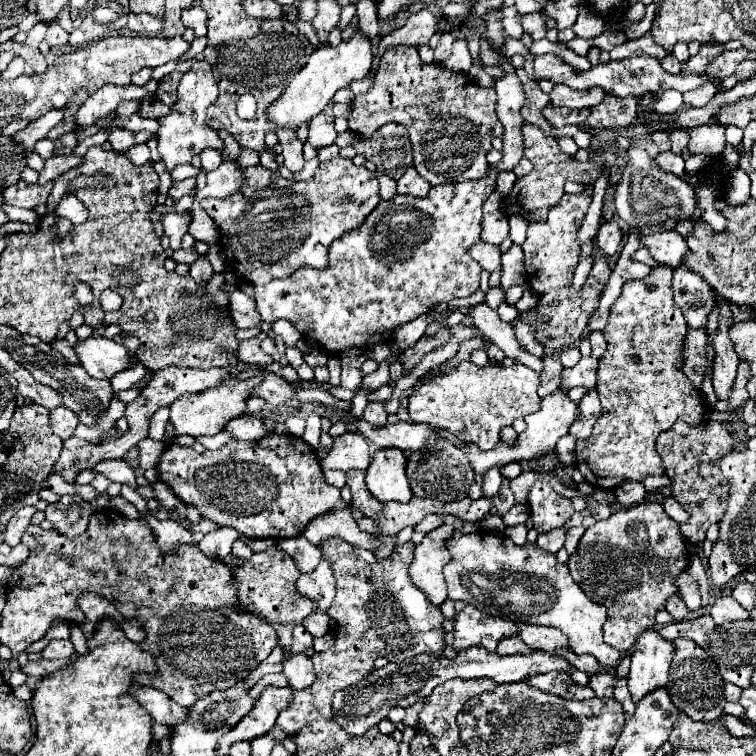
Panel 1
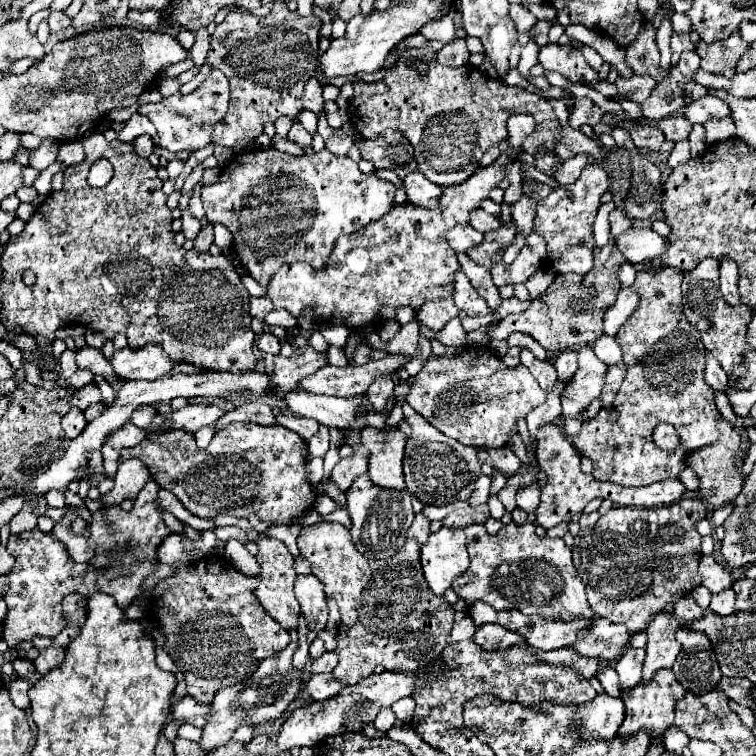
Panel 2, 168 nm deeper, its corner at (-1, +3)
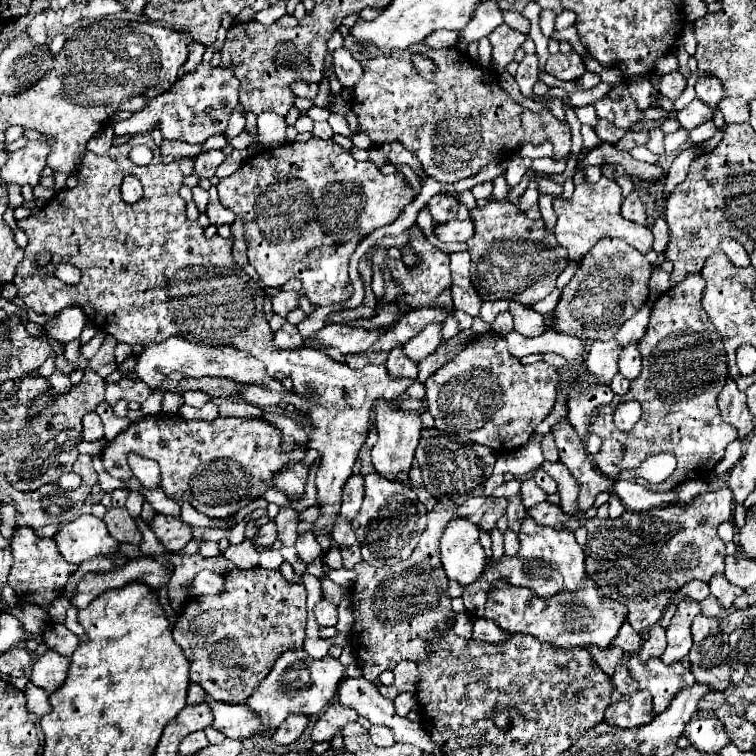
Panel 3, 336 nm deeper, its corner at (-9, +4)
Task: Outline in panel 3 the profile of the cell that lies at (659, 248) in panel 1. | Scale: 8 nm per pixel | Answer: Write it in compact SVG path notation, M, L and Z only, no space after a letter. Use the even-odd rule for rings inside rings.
M604 174L600 176L598 182L590 184L580 184L574 190L572 198L556 198L554 200L554 212L558 216L554 236L562 248L566 248L568 258L578 262L600 238L620 238L626 240L630 246L634 246L640 254L646 254L652 250L652 230L648 226L624 220L620 214L620 202L622 202L622 192L616 180L606 178Z

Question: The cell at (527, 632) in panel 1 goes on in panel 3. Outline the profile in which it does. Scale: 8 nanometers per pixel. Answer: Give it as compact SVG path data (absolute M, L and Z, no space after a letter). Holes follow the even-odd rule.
M624 622L622 628L618 630L618 636L612 640L610 646L622 648L626 654L636 654L642 646L642 636L638 632L634 632L634 628L628 622Z

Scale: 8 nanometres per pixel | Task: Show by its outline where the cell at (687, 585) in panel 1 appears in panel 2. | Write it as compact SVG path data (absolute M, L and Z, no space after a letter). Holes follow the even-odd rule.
M704 555L704 557L702 557L700 569L702 569L702 577L704 577L702 585L704 585L710 593L718 593L718 591L730 587L730 585L736 581L734 571L732 571L730 567L720 565L712 555L708 555L708 557Z

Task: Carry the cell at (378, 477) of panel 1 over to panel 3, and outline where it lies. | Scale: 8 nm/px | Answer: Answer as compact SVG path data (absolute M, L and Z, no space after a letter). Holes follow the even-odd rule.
M378 400L376 402L376 428L378 428L378 442L372 448L372 464L374 470L394 482L400 474L408 474L412 468L414 450L420 440L420 414L418 412L404 412L400 408L390 408L388 402Z

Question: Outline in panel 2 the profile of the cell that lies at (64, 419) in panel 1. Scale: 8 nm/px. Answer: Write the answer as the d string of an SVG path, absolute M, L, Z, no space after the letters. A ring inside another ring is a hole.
M72 407L70 413L66 413L66 417L62 419L62 427L64 427L66 437L68 437L68 439L78 437L78 435L84 431L86 423L88 423L88 421L84 419L84 413L82 413L78 407Z

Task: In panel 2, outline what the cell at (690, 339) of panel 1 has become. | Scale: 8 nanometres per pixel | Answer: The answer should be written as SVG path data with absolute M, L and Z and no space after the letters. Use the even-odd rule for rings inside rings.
M710 353L706 357L704 379L710 385L710 389L714 389L714 391L722 391L724 393L726 387L728 387L728 377L726 377L724 369L718 365L718 361L714 361L714 357L710 357Z

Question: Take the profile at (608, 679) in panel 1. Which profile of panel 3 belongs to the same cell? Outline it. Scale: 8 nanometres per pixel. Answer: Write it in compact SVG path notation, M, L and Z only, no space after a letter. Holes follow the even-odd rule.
M618 664L616 672L614 672L614 676L612 676L612 682L614 682L616 690L618 690L622 696L630 696L630 694L634 694L634 692L638 690L638 684L630 678L628 668L626 668L624 664Z

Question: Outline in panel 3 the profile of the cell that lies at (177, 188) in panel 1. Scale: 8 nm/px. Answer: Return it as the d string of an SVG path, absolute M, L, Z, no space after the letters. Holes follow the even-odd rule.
M208 150L208 152L202 152L196 156L196 162L194 162L194 172L198 174L198 178L212 178L216 168L222 164L226 156L222 154L222 150Z

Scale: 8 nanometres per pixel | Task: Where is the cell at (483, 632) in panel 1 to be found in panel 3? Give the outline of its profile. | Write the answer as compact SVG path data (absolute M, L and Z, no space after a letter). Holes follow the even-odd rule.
M588 580L578 592L560 592L548 602L536 598L526 588L498 582L494 584L494 592L488 594L486 618L494 620L502 630L510 634L530 634L540 642L548 642L560 648L586 648L590 644L608 648L612 638L618 634L618 628L626 620L626 608L614 600L602 598L592 580Z

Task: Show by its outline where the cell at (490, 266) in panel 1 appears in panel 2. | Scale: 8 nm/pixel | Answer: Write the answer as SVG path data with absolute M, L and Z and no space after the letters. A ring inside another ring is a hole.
M468 223L466 225L456 225L454 229L450 229L446 233L446 241L454 251L466 251L466 249L478 245L482 241L482 237L484 235L480 231L476 231L474 227L470 227Z

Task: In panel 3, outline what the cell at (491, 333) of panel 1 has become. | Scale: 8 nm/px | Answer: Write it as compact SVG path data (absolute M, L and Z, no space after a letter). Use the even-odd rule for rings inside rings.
M468 252L450 254L450 268L452 268L454 310L462 310L476 318L480 314L480 306L484 300L474 290L474 284L470 280L470 254Z

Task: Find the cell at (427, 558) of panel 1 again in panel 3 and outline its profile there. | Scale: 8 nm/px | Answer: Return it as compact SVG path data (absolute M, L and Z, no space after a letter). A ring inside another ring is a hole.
M452 520L440 540L440 560L448 580L460 586L478 580L486 564L478 526L468 520Z

